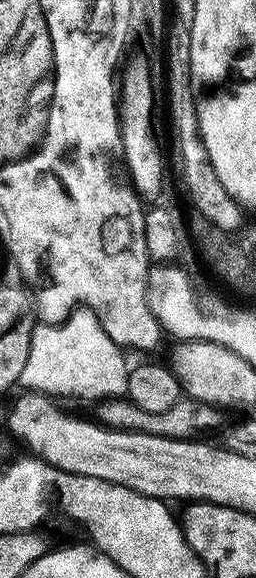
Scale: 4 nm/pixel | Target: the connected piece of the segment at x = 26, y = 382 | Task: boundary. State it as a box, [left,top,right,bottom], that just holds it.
[20,307,130,402]

